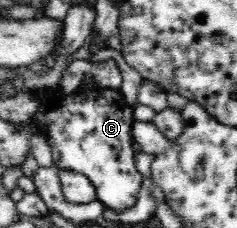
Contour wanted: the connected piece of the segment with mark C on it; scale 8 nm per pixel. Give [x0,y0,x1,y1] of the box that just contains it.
[30,86,143,212]

